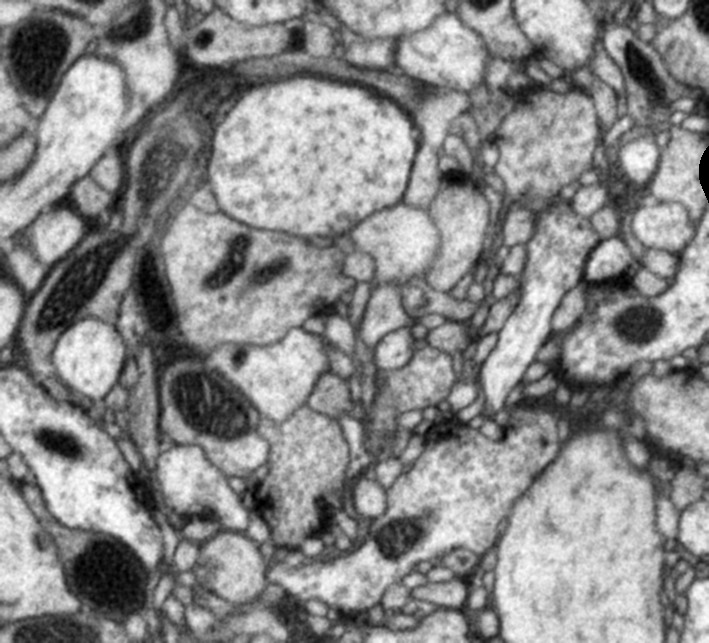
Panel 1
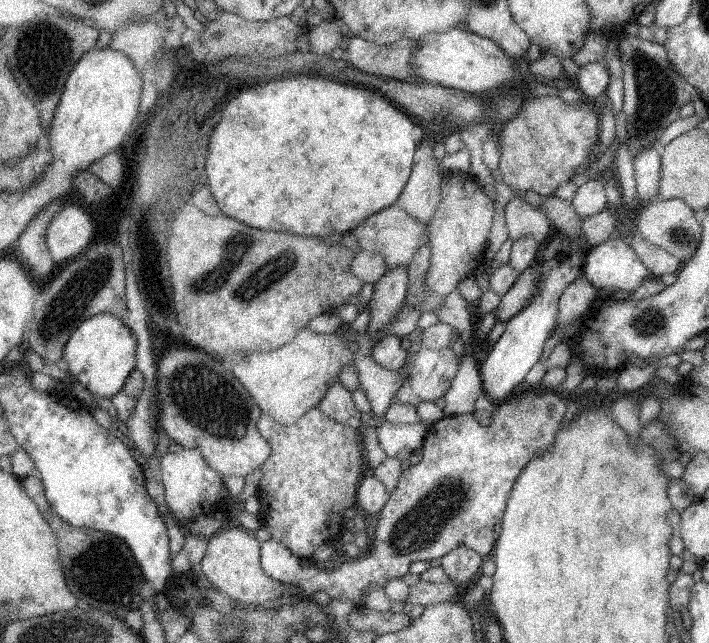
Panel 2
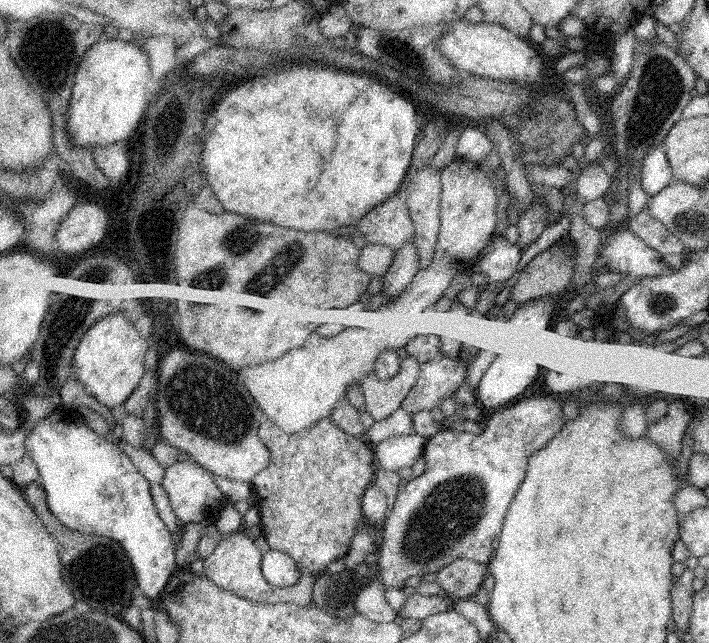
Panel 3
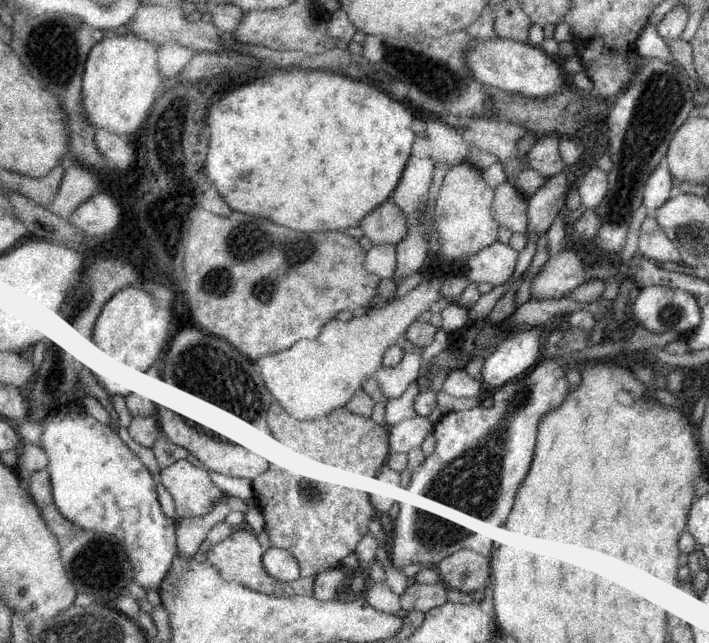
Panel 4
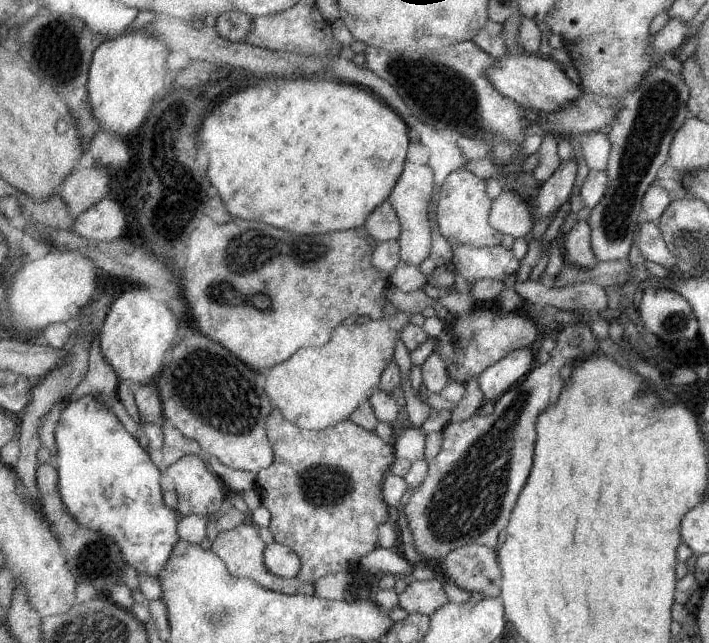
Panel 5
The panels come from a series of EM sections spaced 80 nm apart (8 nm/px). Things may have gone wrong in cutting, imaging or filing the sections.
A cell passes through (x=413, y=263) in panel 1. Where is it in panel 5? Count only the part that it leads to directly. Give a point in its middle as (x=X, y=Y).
(x=385, y=224)

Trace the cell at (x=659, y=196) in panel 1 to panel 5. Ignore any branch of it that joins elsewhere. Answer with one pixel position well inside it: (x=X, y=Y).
(x=697, y=145)

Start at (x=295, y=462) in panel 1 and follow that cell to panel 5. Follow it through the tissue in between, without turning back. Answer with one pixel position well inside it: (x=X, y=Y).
(x=325, y=494)

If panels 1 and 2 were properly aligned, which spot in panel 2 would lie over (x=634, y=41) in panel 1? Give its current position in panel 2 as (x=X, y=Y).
(x=634, y=41)

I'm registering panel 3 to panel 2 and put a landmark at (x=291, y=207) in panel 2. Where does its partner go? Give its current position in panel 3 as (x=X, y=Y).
(x=292, y=201)

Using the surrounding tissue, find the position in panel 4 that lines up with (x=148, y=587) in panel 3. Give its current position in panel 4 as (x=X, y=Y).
(x=148, y=583)

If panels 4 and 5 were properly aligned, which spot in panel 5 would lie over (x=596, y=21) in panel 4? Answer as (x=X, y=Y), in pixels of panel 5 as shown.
(x=594, y=26)

